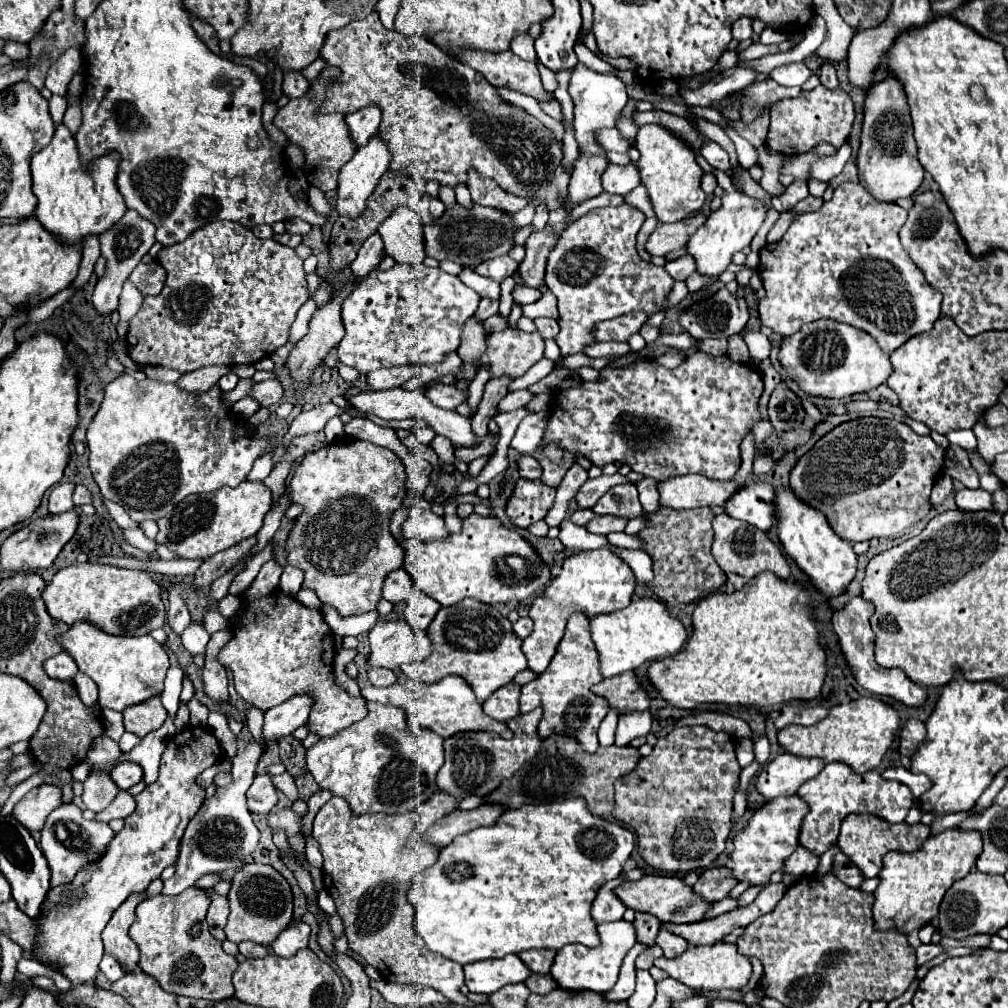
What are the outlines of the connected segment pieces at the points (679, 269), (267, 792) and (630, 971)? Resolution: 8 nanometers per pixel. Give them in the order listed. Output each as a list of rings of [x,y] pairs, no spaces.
[[[684,255],[684,257],[678,257],[674,261],[670,261],[666,265],[666,271],[676,279],[676,281],[686,281],[694,271],[696,271],[696,265],[694,265],[694,259]]]
[[[258,775],[246,793],[250,813],[270,813],[278,801],[270,775]]]
[[[636,943],[636,945],[630,949],[628,957],[626,957],[624,963],[622,963],[620,977],[618,977],[618,981],[616,981],[616,987],[614,987],[610,993],[606,993],[606,997],[608,997],[610,1001],[628,999],[628,997],[634,993],[634,971],[636,971],[634,961],[636,961],[636,957],[638,957],[642,951],[646,951],[646,949],[648,949],[648,945],[642,945],[642,943]]]

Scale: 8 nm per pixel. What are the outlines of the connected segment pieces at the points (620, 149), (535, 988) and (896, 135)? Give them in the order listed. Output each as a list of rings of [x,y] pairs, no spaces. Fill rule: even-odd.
[[[606,129],[602,131],[602,139],[600,139],[602,147],[606,151],[616,151],[616,153],[628,153],[630,143],[626,143],[626,139],[622,139],[618,129]]]
[[[532,973],[528,977],[528,989],[532,993],[538,993],[538,995],[546,995],[550,991],[554,991],[558,987],[558,983],[554,983],[554,977],[550,977],[550,973],[546,975],[540,975],[540,973]]]
[[[892,77],[868,89],[864,103],[862,143],[856,155],[856,167],[860,185],[864,185],[864,189],[878,201],[912,197],[912,193],[922,185],[924,167],[918,161],[918,147],[912,135],[910,109],[902,85]]]

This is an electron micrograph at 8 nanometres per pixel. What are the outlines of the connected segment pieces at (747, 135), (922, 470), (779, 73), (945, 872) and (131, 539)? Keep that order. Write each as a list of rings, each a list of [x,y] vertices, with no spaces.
[[[766,107],[762,115],[750,124],[742,121],[733,123],[732,128],[744,139],[749,141],[754,147],[758,148],[765,144],[768,127],[770,123],[770,107]]]
[[[860,417],[836,425],[828,431],[816,445],[798,459],[796,467],[790,473],[792,491],[806,501],[808,505],[822,511],[834,529],[844,541],[870,541],[882,537],[894,537],[916,523],[920,523],[932,509],[930,491],[936,479],[944,469],[946,449],[932,441],[932,437],[922,437],[914,433],[906,423],[886,419],[878,423],[874,417]]]
[[[790,63],[790,65],[782,65],[770,71],[770,79],[774,79],[780,85],[804,85],[806,79],[812,75],[812,71],[804,65],[804,63]]]
[[[948,829],[938,835],[930,835],[914,853],[886,853],[884,867],[878,873],[880,885],[874,891],[874,921],[878,929],[898,927],[902,933],[910,933],[930,923],[940,907],[944,893],[956,879],[962,879],[974,869],[974,861],[982,851],[982,837],[974,831]]]
[[[124,529],[124,537],[126,537],[128,543],[132,543],[134,547],[146,551],[148,555],[154,553],[154,543],[144,535],[142,529]]]

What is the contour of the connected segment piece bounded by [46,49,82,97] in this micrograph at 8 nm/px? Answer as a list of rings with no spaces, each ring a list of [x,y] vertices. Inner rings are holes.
[[[68,49],[48,71],[46,77],[46,87],[54,93],[54,95],[66,95],[68,93],[68,85],[72,81],[72,77],[76,75],[78,67],[82,65],[82,53],[78,49]]]

